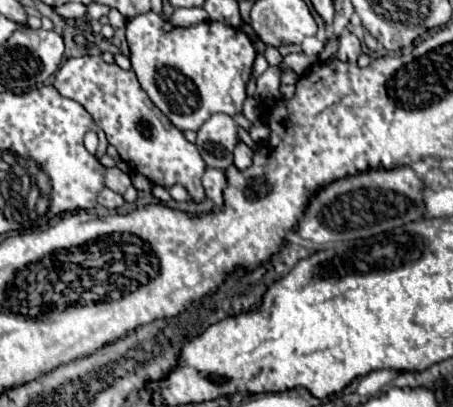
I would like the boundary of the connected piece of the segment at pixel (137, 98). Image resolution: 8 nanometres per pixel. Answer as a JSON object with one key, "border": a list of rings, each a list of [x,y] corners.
{"border":[[[99,55],[71,57],[57,71],[53,85],[63,97],[81,103],[91,113],[95,123],[105,131],[107,141],[133,171],[143,173],[151,183],[165,189],[173,185],[187,187],[195,203],[205,199],[201,185],[201,177],[207,169],[205,161],[197,153],[197,147],[151,103],[133,71],[123,71],[115,63],[105,63]]]}

